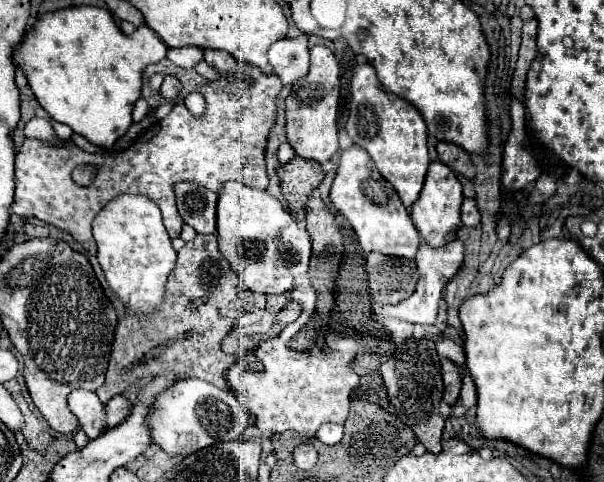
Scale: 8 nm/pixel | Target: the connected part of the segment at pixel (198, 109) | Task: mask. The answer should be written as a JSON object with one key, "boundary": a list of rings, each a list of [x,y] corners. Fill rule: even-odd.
{"boundary":[[[191,93],[191,95],[187,95],[185,97],[185,107],[189,109],[189,113],[195,117],[195,115],[199,115],[199,117],[203,117],[203,113],[205,113],[205,99],[203,99],[203,95],[201,93]]]}

